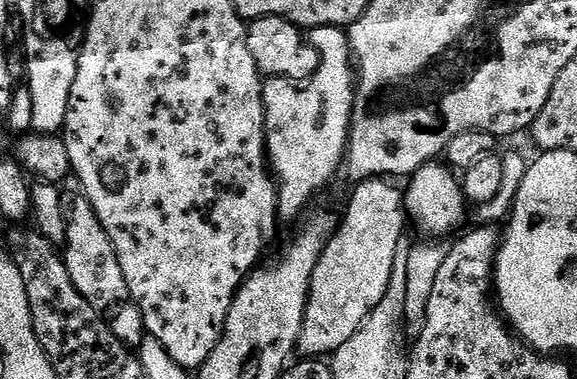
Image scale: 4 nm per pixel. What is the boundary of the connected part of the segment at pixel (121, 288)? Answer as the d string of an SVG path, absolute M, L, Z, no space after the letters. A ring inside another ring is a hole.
M70 177L65 180L63 187L68 195L65 201L67 237L63 244L67 273L71 273L75 289L79 289L82 297L104 317L111 333L115 333L115 337L129 347L140 348L141 340L147 335L145 318L131 297L131 289L127 289L127 277L123 277L123 265L119 265L115 245L111 245L111 237L107 237L107 229L103 229L91 201L85 198L81 182L76 177Z

